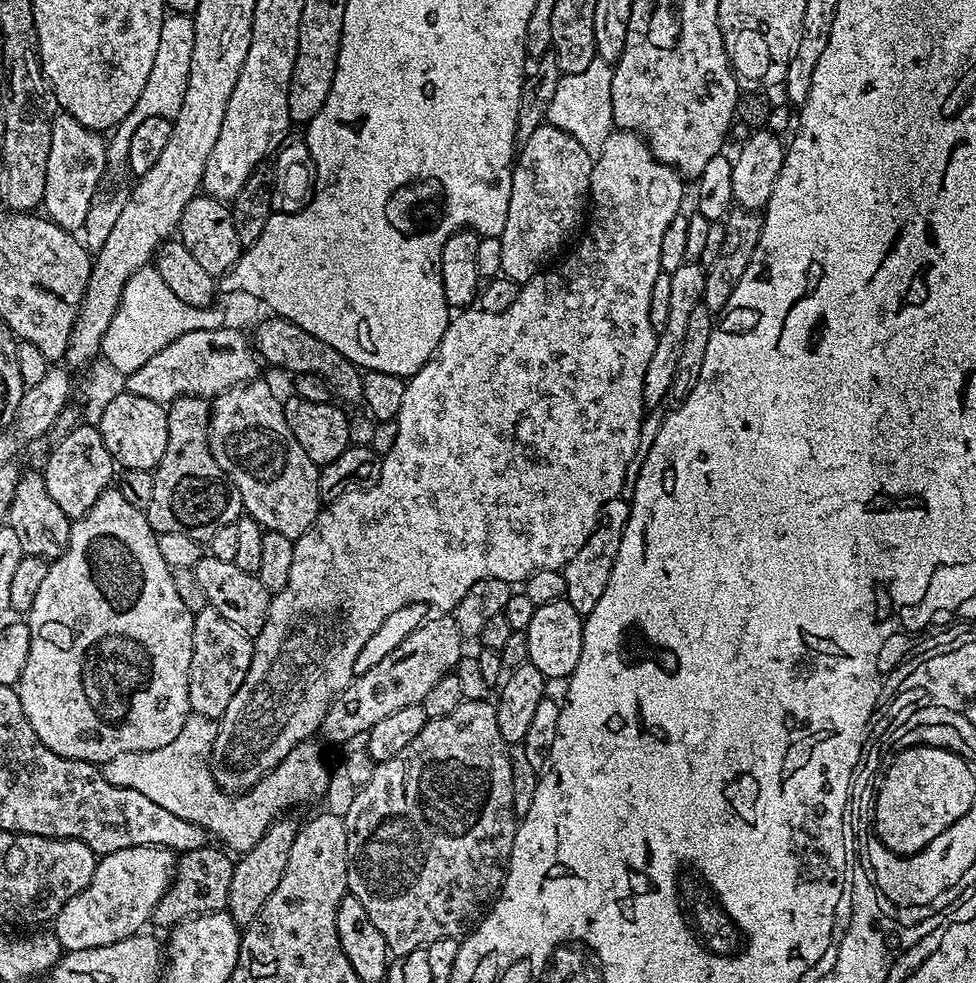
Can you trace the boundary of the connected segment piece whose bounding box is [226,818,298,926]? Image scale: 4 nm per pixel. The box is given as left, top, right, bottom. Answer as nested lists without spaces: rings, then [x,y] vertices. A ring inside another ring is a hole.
[[[281,818],[274,821],[262,834],[262,838],[254,842],[252,849],[243,853],[232,865],[226,911],[232,915],[232,921],[238,926],[251,924],[254,917],[262,910],[262,906],[266,904],[266,898],[274,894],[274,886],[278,886],[278,881],[282,878],[282,870],[286,870],[286,861],[290,859],[290,846],[294,846],[298,827],[297,821],[288,819]]]

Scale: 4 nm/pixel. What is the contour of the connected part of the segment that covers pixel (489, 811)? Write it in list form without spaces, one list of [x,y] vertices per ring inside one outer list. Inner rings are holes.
[[[465,699],[450,714],[437,720],[429,720],[422,726],[418,738],[404,747],[394,758],[381,760],[376,765],[374,774],[366,786],[355,793],[356,797],[348,804],[348,812],[343,813],[346,826],[346,854],[348,855],[348,892],[362,902],[370,922],[378,926],[378,934],[386,938],[386,946],[393,957],[399,958],[418,950],[430,942],[460,938],[476,927],[484,918],[486,909],[496,899],[500,885],[504,883],[504,873],[508,870],[508,859],[514,846],[518,808],[512,805],[512,760],[508,757],[510,746],[498,731],[498,714],[495,703],[484,700]]]

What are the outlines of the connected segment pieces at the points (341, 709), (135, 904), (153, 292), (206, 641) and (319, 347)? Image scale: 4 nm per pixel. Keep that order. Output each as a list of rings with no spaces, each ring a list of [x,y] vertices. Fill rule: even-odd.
[[[436,614],[436,617],[434,617],[433,620],[428,620],[425,622],[425,624],[418,625],[417,628],[414,629],[413,632],[410,633],[409,636],[401,642],[401,644],[394,645],[393,648],[390,649],[389,652],[386,653],[385,656],[377,662],[377,664],[370,665],[369,668],[361,674],[361,676],[359,673],[359,675],[353,678],[353,680],[351,680],[350,683],[346,685],[344,689],[335,696],[334,699],[332,699],[332,702],[331,704],[329,704],[328,709],[326,710],[326,714],[324,715],[324,719],[322,721],[322,736],[325,736],[325,738],[328,739],[329,742],[332,744],[345,743],[344,745],[347,745],[349,742],[352,742],[347,742],[347,740],[352,740],[355,738],[355,736],[363,737],[374,726],[374,722],[382,722],[382,718],[386,718],[386,714],[394,714],[394,710],[402,710],[402,706],[414,706],[415,704],[423,704],[424,699],[426,698],[426,694],[434,686],[434,682],[438,682],[438,678],[449,675],[449,673],[451,673],[453,669],[455,669],[452,667],[454,667],[455,664],[459,662],[460,651],[463,650],[464,644],[466,644],[466,638],[458,630],[458,622],[456,621],[455,615]]]
[[[151,844],[150,846],[130,846],[126,850],[118,850],[117,852],[109,852],[101,855],[96,862],[96,869],[90,878],[90,882],[79,892],[74,898],[70,898],[70,902],[66,902],[66,906],[62,906],[62,910],[58,910],[54,921],[54,931],[58,938],[58,942],[64,950],[73,952],[74,950],[86,950],[87,948],[97,948],[98,946],[110,946],[110,942],[122,942],[122,938],[130,938],[137,935],[141,931],[143,924],[147,925],[152,918],[154,906],[158,906],[158,898],[162,898],[162,894],[168,889],[168,884],[174,875],[174,856],[169,849],[160,847],[159,844]]]
[[[153,265],[139,268],[123,288],[119,308],[111,319],[103,336],[101,355],[112,363],[120,373],[127,376],[139,366],[144,366],[175,338],[190,330],[216,329],[223,327],[223,314],[219,307],[192,307],[171,293],[170,286],[163,282]]]
[[[207,607],[192,618],[192,657],[188,675],[188,707],[195,715],[219,721],[230,698],[246,678],[252,661],[253,637],[226,622],[218,610]]]
[[[275,314],[257,324],[254,333],[256,333],[254,347],[257,357],[265,365],[273,364],[276,368],[285,368],[289,374],[298,372],[318,374],[318,378],[322,378],[328,383],[328,389],[331,390],[337,401],[362,401],[363,375],[361,369],[350,363],[342,354],[338,354],[338,350],[334,350],[334,346],[326,346],[326,342],[322,342],[322,338],[314,338],[314,334],[302,330],[302,326]]]

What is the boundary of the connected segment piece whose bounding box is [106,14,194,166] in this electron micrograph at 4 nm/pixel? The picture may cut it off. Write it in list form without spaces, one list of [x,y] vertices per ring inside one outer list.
[[[168,14],[162,22],[158,34],[158,52],[154,54],[154,64],[150,66],[150,76],[146,78],[146,86],[142,86],[142,94],[122,123],[111,133],[106,144],[108,164],[123,165],[128,154],[128,136],[137,120],[145,120],[151,116],[174,117],[182,106],[182,94],[186,94],[186,78],[190,74],[190,54],[194,52],[194,28],[191,15]]]

